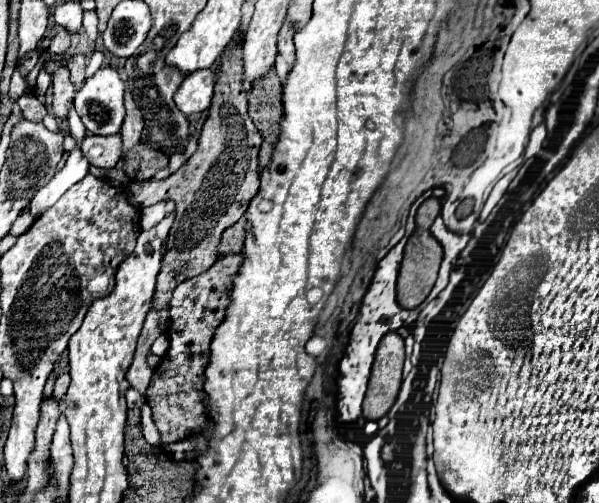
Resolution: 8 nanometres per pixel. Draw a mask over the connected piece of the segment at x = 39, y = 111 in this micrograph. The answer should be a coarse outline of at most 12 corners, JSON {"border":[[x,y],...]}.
{"border":[[32,92],[18,100],[24,118],[42,122],[46,106]]}

